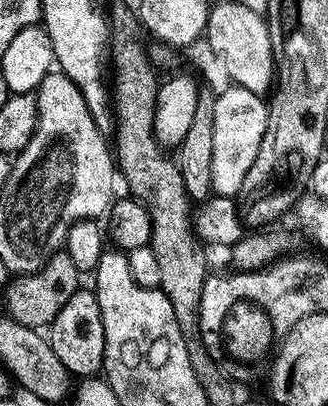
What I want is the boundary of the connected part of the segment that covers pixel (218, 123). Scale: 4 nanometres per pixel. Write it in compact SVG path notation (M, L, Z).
M230 87L219 101L213 102L214 126L212 127L212 183L213 192L219 197L237 198L244 187L248 171L260 155L264 135L270 129L270 106L259 94Z

